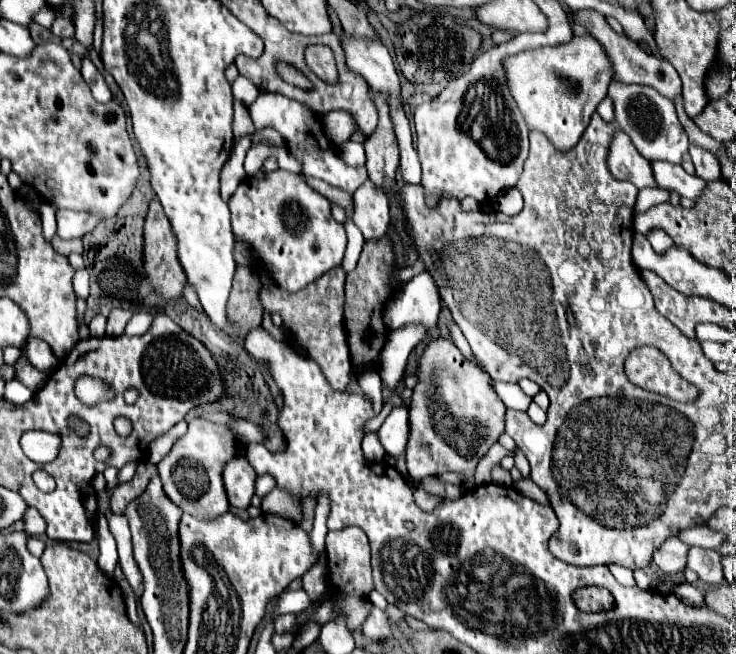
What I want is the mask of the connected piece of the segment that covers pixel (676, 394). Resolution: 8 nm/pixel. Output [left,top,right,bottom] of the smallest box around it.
[626,349,698,401]

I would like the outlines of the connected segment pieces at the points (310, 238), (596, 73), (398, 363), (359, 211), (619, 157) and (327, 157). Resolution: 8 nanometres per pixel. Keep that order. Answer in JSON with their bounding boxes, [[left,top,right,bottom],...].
[[228,169,346,291],[504,33,612,151],[380,323,428,387],[352,181,390,239],[606,129,656,189],[248,93,368,193]]

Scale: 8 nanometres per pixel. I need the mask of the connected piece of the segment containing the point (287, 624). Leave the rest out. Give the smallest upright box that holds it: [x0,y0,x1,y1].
[274,613,296,633]

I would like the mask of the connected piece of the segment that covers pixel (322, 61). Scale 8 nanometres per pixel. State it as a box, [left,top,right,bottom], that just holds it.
[304,45,338,83]

